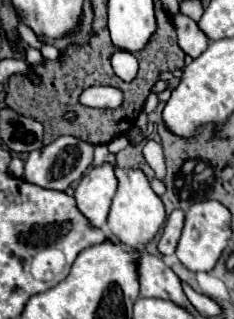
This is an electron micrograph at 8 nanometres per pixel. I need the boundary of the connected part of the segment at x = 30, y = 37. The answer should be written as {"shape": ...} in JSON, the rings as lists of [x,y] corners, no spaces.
{"shape":[[[20,23],[20,27],[18,27],[18,31],[20,31],[20,35],[24,37],[24,41],[30,45],[30,47],[36,47],[36,49],[42,49],[42,41],[40,41],[40,37],[30,29],[30,27],[26,27],[26,25],[22,25]]]}

